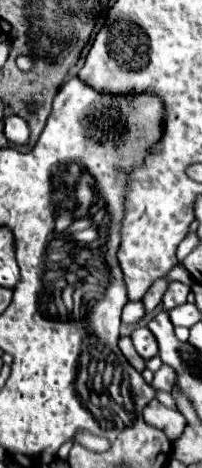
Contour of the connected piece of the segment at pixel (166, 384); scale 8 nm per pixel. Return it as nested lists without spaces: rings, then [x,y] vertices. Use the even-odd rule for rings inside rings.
[[[162,365],[156,373],[154,373],[154,381],[152,381],[152,387],[158,391],[166,391],[166,393],[170,393],[172,391],[172,385],[174,385],[174,381],[176,381],[176,373],[174,373],[174,369],[172,367],[168,367],[168,365]]]

